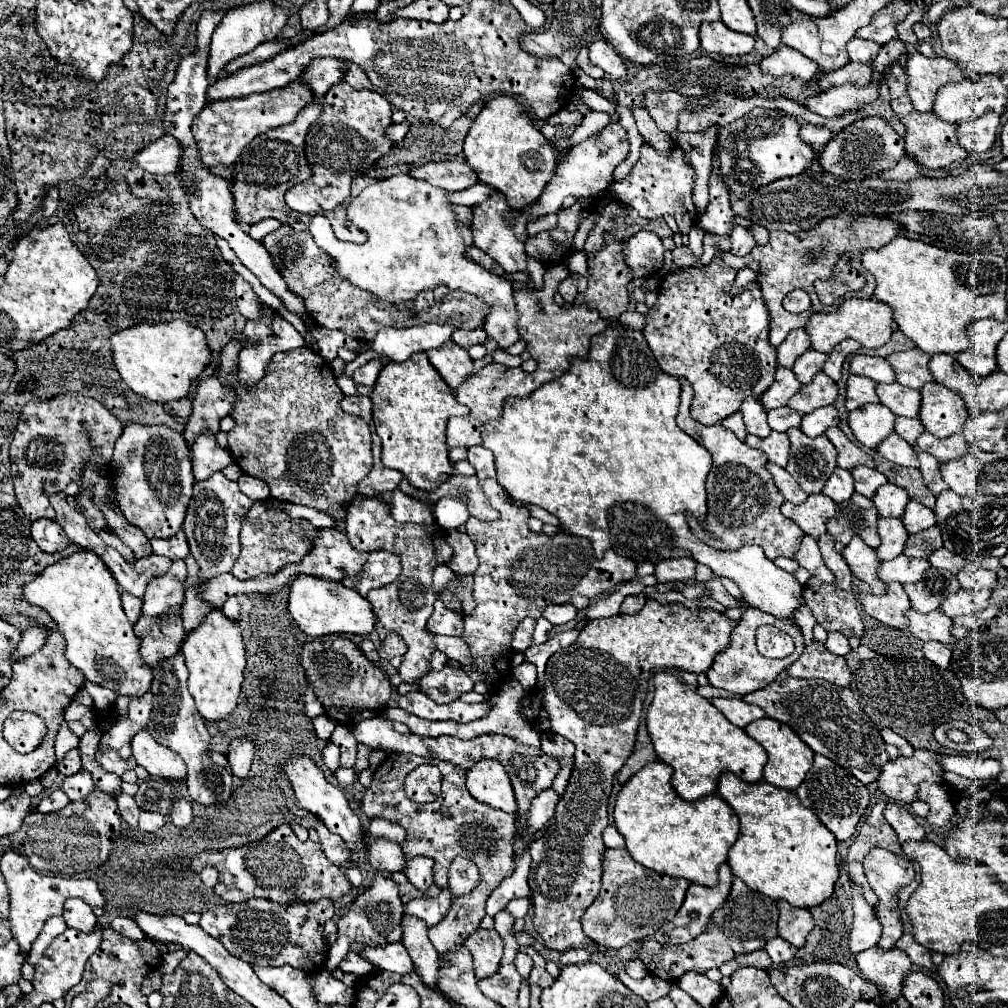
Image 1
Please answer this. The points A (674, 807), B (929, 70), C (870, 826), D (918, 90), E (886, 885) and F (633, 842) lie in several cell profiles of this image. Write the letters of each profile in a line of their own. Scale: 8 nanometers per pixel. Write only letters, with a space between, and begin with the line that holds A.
A F
B D
C
E

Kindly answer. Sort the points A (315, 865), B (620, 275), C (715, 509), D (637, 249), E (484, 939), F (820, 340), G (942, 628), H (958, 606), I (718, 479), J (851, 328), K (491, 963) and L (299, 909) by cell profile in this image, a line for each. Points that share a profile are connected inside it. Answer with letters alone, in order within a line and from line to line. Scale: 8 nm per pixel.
A
B
C I
D
E K
F J
G
H
L

